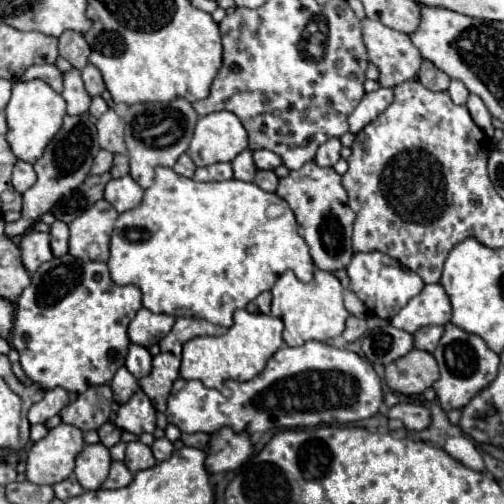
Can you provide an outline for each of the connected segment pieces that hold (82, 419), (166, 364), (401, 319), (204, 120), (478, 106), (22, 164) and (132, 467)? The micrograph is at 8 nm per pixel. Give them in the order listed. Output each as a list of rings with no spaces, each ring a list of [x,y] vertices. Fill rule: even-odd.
[[[109,385],[89,387],[85,393],[77,397],[75,403],[67,405],[61,411],[61,419],[63,423],[75,425],[81,431],[95,431],[109,421],[111,403],[113,403],[113,393]]]
[[[159,353],[153,357],[153,371],[147,377],[139,379],[141,389],[147,393],[157,411],[163,413],[167,409],[167,397],[177,377],[179,377],[179,359],[171,353]]]
[[[425,285],[423,291],[391,319],[391,325],[415,333],[427,325],[447,325],[451,321],[451,301],[441,285]]]
[[[217,111],[199,117],[187,155],[197,167],[219,161],[233,161],[247,149],[247,131],[231,111]]]
[[[469,95],[469,99],[467,99],[467,109],[469,109],[473,121],[475,121],[475,123],[477,123],[489,137],[493,137],[491,113],[489,113],[489,109],[485,107],[485,103],[483,103],[477,95]]]
[[[17,161],[13,167],[13,187],[19,193],[25,193],[29,187],[35,185],[35,169],[27,161]]]
[[[133,441],[133,443],[127,443],[127,455],[125,455],[125,461],[123,461],[131,473],[137,473],[141,469],[149,469],[153,467],[157,461],[151,453],[151,449],[141,443],[141,441]]]

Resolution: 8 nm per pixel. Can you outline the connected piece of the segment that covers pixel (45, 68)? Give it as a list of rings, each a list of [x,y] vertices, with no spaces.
[[[33,65],[33,67],[27,69],[27,73],[21,79],[23,81],[41,79],[47,85],[51,85],[57,93],[63,91],[63,73],[57,69],[57,65]]]

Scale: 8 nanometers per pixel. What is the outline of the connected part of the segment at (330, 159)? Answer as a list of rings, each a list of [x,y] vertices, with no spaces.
[[[329,139],[327,143],[323,143],[319,149],[317,149],[317,157],[315,157],[315,163],[321,165],[321,167],[333,167],[341,157],[339,157],[339,151],[341,151],[341,141],[339,139]]]

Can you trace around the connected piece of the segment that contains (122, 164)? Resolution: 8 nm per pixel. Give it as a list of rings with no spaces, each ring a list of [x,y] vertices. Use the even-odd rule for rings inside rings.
[[[115,155],[113,167],[111,167],[111,175],[113,177],[123,177],[127,173],[129,173],[129,159],[127,159],[127,155]]]

